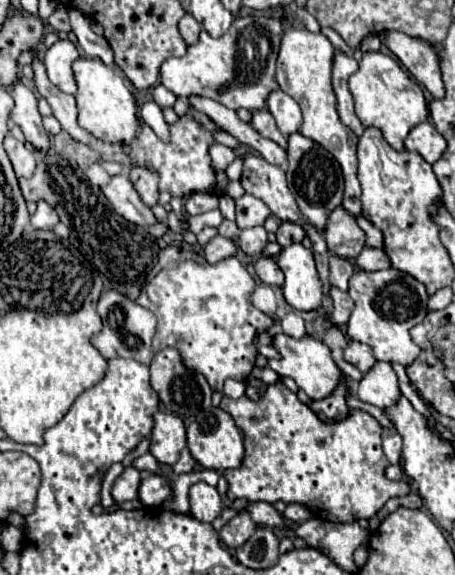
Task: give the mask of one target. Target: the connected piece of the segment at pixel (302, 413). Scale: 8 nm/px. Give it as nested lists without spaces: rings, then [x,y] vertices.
[[[279,379],[273,385],[263,385],[259,399],[249,399],[241,395],[239,399],[223,397],[221,409],[227,411],[235,423],[245,433],[245,461],[239,469],[227,469],[223,475],[229,483],[227,497],[247,499],[247,501],[283,501],[283,503],[301,503],[313,515],[333,521],[347,523],[357,519],[371,519],[389,499],[405,497],[411,489],[405,481],[389,481],[385,477],[385,467],[389,465],[383,447],[381,431],[383,427],[365,411],[351,411],[351,415],[337,423],[323,423],[305,403],[291,393]]]

